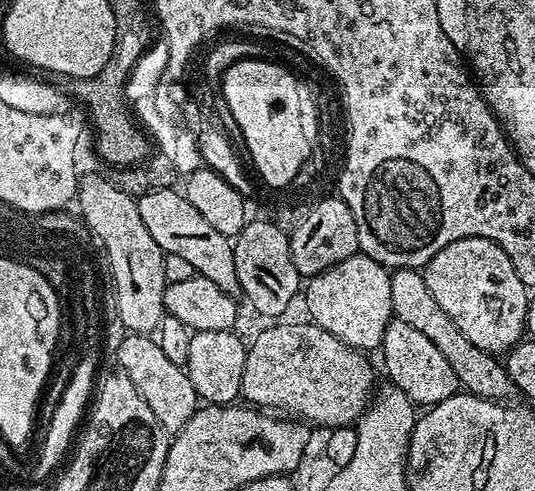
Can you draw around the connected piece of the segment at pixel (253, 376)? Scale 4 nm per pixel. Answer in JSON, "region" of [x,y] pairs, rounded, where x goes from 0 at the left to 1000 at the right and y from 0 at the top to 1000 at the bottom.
{"region":[[[542,654],[536,662],[520,662],[527,658],[505,658],[499,670],[490,670],[475,686],[475,697],[465,697],[460,715],[460,737],[456,739],[456,772],[452,774],[450,807],[458,811],[469,827],[480,829],[492,837],[521,837],[529,833],[533,847],[542,853],[555,853],[566,862],[587,866],[609,866],[611,876],[632,874],[639,866],[660,868],[669,851],[684,839],[686,825],[695,815],[695,802],[703,792],[703,774],[699,776],[699,752],[692,745],[692,735],[682,717],[650,707],[636,690],[628,690],[628,682],[621,682],[613,674],[606,674],[598,664],[585,658],[564,654]]]}

